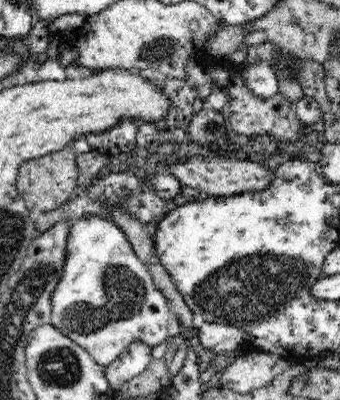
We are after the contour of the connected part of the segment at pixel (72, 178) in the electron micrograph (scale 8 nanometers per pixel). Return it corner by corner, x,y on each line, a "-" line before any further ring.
68,145
56,153
29,158
22,163
18,169
16,187
31,211
47,212
56,209
78,192
76,156
77,154
74,155
74,151

